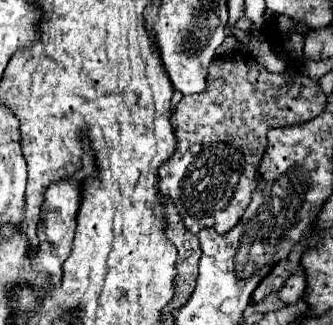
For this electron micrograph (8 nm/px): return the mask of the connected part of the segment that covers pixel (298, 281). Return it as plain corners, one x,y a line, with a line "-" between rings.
303,273
301,275
295,275
295,277
289,277
287,283
277,291
279,299
283,303
287,303
287,305
301,301
301,295
303,293
305,293
305,275

